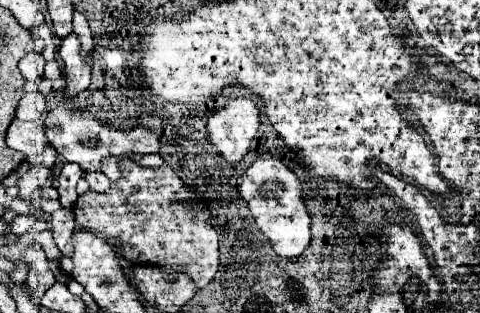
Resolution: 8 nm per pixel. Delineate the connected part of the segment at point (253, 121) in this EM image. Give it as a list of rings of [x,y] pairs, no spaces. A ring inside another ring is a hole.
[[[232,97],[228,99],[228,107],[212,113],[206,129],[208,129],[208,139],[214,145],[216,153],[224,157],[226,163],[236,165],[250,151],[252,147],[250,143],[258,131],[258,125],[260,125],[260,109],[256,107],[256,103],[250,97]]]

